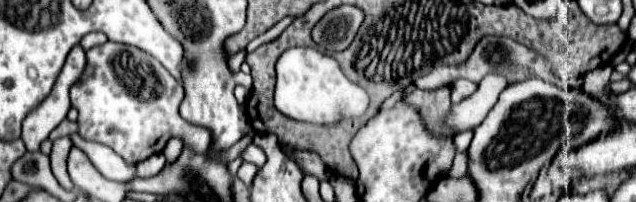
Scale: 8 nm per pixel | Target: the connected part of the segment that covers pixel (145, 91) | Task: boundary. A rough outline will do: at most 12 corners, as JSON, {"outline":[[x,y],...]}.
{"outline":[[107,41],[71,87],[79,135],[129,165],[211,131],[149,53]]}

